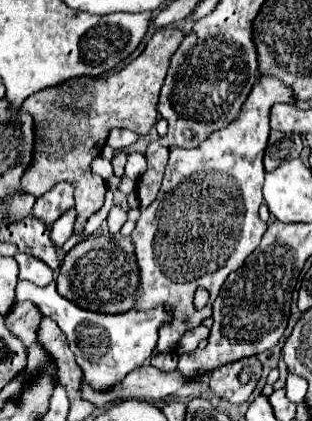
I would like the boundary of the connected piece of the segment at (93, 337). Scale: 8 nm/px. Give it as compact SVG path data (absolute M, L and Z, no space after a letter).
M55 280L46 287L34 287L32 283L20 281L16 287L16 299L38 303L38 309L58 323L58 327L68 337L70 349L76 355L76 363L80 365L84 379L94 389L114 387L118 379L124 379L132 369L144 365L144 361L156 349L158 329L170 323L174 317L166 307L154 307L150 311L128 311L128 315L102 315L82 311L74 303L58 295Z

